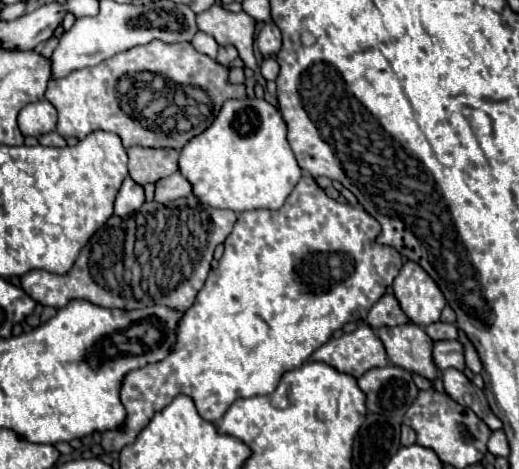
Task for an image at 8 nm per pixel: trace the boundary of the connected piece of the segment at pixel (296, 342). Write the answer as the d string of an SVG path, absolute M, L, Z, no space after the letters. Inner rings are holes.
M311 175L301 177L281 209L241 213L233 233L225 239L225 253L217 269L209 271L195 305L183 313L171 353L163 361L123 377L119 391L127 417L121 427L101 433L101 447L107 453L119 453L125 445L131 445L151 417L177 395L191 397L205 421L219 423L235 399L273 393L275 385L279 385L279 377L283 377L287 369L309 361L311 353L329 341L331 333L347 321L363 321L373 303L377 303L393 283L403 259L397 249L377 243L379 233L381 225L363 207L351 207L327 197Z

